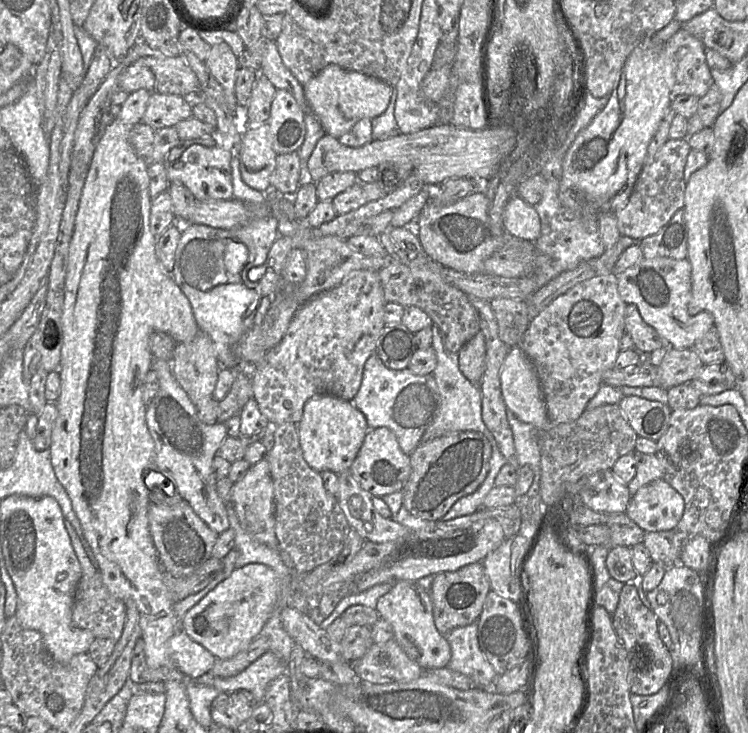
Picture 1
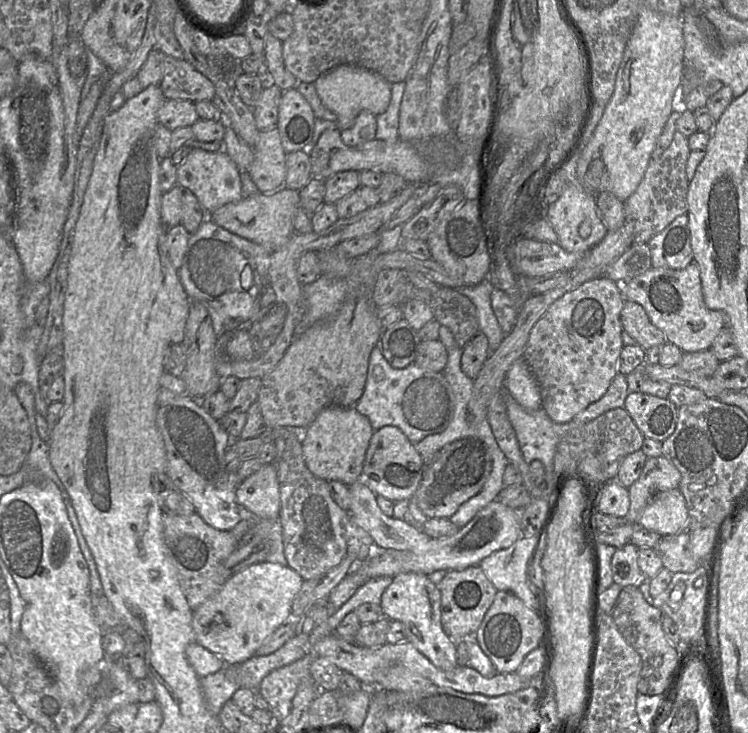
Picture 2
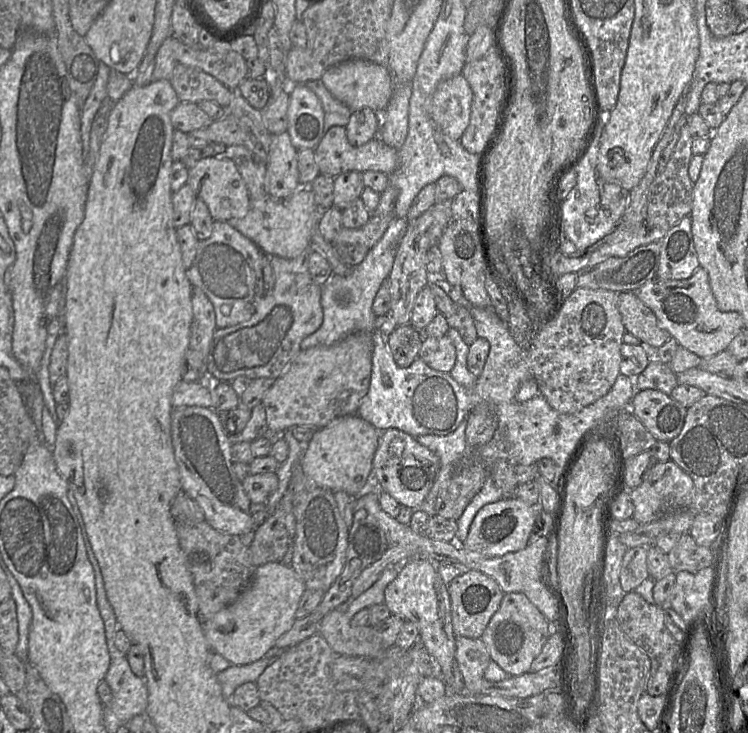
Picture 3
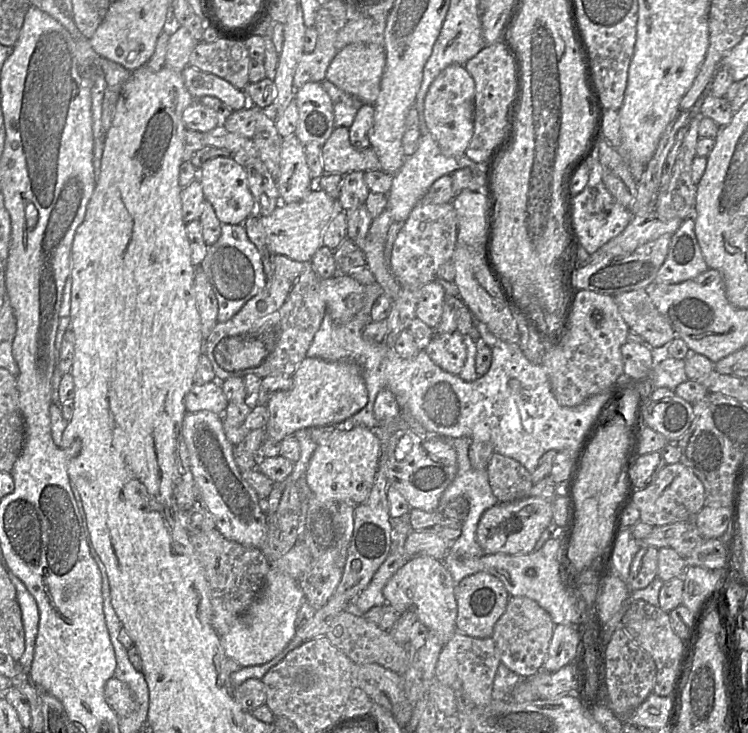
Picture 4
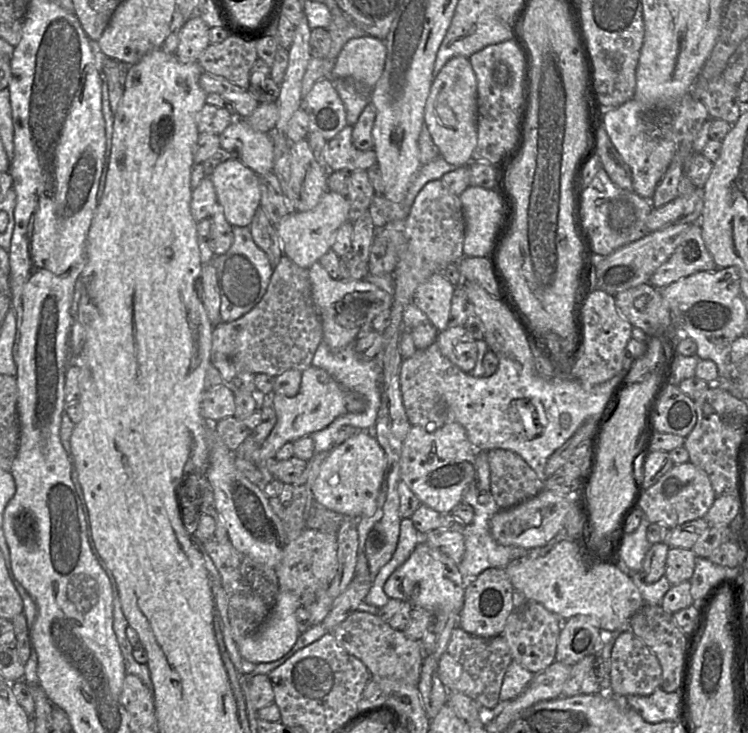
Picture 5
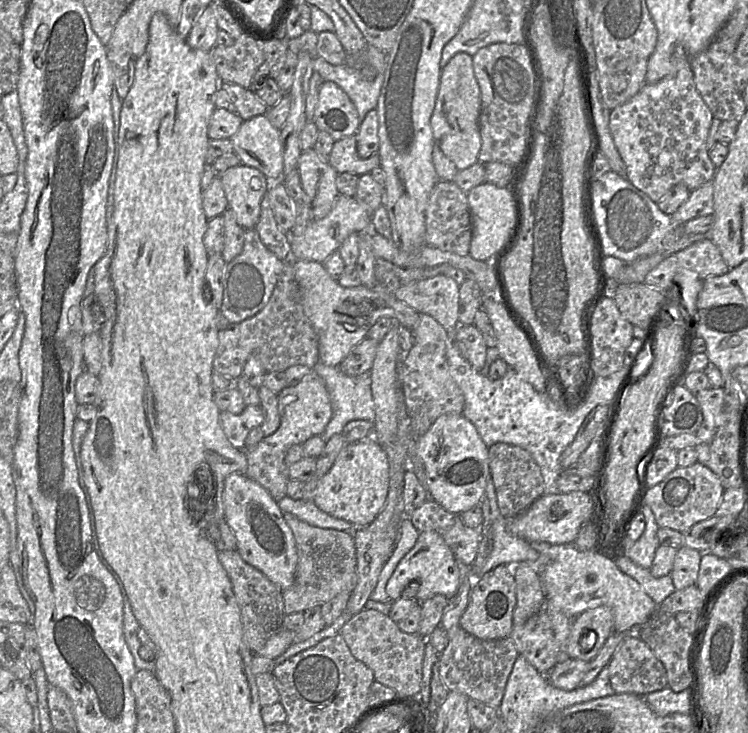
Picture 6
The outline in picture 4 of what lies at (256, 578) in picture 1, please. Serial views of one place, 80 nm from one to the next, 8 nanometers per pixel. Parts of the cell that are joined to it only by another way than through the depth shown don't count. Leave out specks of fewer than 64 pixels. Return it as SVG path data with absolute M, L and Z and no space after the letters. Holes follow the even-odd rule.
M271 567L258 598L233 623L229 632L220 636L226 656L242 667L261 665L272 660L295 637L297 614L304 600L298 581Z

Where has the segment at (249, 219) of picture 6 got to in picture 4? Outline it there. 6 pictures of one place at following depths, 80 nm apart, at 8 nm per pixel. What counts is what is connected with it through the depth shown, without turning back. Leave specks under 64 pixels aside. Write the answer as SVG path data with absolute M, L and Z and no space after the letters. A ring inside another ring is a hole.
M232 157L207 160L197 169L196 180L202 187L205 200L213 206L221 223L243 224L256 211L254 198L248 187L247 173Z

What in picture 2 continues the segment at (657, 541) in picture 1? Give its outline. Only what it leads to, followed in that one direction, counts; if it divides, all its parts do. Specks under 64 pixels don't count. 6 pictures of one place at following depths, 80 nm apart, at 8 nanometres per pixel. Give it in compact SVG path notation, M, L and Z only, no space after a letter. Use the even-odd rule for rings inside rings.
M688 532L663 535L653 549L660 556L663 566L672 574L676 572L692 573L700 566L689 551Z

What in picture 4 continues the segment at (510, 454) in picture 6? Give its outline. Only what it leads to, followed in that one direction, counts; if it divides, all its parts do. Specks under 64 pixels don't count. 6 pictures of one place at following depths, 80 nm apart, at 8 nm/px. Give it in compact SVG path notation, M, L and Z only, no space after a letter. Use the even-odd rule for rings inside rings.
M494 452L487 466L489 484L498 503L530 497L531 473L516 460Z

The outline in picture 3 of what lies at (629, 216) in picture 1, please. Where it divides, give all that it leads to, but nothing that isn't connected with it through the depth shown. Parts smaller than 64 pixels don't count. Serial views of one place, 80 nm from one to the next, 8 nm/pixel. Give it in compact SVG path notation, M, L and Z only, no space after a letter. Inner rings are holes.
M687 125L683 126L675 149L664 170L653 181L648 195L645 224L650 228L669 230L681 219L691 214L693 202L693 183L688 174L692 153L693 137Z

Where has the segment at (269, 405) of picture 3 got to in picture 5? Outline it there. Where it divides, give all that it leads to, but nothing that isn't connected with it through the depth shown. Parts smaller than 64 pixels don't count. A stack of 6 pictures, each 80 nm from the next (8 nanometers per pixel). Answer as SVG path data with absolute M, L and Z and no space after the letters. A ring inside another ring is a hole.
M313 365L302 371L301 383L296 395L286 397L274 393L268 398L276 413L277 421L257 451L257 466L264 477L272 477L269 472L269 464L277 461L276 453L283 445L293 443L299 438L326 428L341 415L362 412L366 407L364 398L345 390L325 370Z

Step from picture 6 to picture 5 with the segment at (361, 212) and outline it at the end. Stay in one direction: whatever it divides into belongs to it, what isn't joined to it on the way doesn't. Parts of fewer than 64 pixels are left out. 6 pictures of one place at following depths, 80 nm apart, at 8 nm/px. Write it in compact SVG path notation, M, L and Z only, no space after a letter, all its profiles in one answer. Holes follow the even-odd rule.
M326 191L313 209L291 210L278 223L274 223L274 226L281 240L283 254L301 268L308 269L331 250L337 229L351 219L352 214L347 198L333 191Z

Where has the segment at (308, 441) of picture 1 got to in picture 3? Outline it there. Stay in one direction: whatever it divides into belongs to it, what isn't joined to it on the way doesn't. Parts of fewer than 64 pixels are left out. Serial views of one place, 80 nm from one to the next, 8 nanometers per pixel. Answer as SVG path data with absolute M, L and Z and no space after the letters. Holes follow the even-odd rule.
M355 413L335 419L318 429L309 441L302 458L304 473L318 486L333 493L343 491L357 496L371 474L378 438L378 430Z

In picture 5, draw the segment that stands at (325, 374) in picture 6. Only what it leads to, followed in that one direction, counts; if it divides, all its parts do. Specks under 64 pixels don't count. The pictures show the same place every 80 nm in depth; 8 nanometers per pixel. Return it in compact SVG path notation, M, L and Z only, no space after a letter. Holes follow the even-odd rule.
M322 340L314 353L312 359L314 367L325 370L345 390L361 396L366 403L366 407L362 412L341 415L326 428L309 435L314 441L314 455L323 451L329 451L332 448L332 439L335 433L343 426L349 425L364 431L372 431L374 427L382 390L381 361L379 361L377 355L369 360L361 359L355 351L355 344L356 341L352 341L342 349L333 351Z

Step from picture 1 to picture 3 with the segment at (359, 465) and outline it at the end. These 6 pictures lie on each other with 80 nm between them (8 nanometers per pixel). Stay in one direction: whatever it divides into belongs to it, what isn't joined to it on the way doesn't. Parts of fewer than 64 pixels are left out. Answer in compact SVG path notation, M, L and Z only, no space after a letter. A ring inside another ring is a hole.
M388 428L379 434L378 446L372 461L371 473L381 491L388 493L400 505L417 509L425 501L440 471L440 460L416 438L396 429Z

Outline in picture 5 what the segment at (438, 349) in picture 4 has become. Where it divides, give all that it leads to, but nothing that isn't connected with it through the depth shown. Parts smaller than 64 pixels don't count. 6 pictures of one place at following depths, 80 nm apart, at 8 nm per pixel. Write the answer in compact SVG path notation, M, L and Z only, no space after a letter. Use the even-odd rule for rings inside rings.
M463 326L448 327L439 331L435 340L442 356L465 373L476 365L477 341Z

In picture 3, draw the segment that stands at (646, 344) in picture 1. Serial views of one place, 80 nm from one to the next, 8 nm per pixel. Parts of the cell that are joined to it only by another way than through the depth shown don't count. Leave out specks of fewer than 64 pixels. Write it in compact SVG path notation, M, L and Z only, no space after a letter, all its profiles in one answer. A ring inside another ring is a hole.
M621 292L618 307L626 331L643 343L659 348L672 338L659 326L654 312L634 292Z

